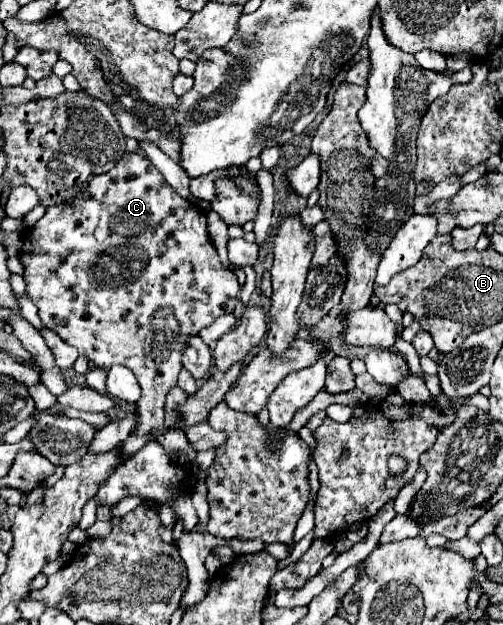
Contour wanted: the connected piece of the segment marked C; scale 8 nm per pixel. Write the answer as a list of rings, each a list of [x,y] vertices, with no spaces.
[[[127,152],[123,154],[123,158],[113,166],[113,170],[109,170],[107,174],[99,174],[99,176],[91,176],[87,190],[75,200],[69,202],[69,206],[51,206],[45,216],[35,224],[35,228],[31,228],[29,232],[23,234],[23,250],[21,250],[21,264],[25,268],[25,282],[27,282],[27,296],[31,296],[33,304],[39,308],[39,318],[43,322],[45,328],[55,330],[63,342],[67,342],[69,346],[75,346],[79,350],[79,354],[87,356],[95,366],[99,368],[109,368],[109,366],[127,366],[133,370],[133,374],[137,376],[143,396],[137,402],[137,414],[139,414],[139,424],[137,430],[125,440],[125,452],[133,454],[137,450],[141,450],[147,442],[145,438],[149,438],[149,434],[153,430],[157,430],[157,434],[165,432],[165,424],[163,424],[163,404],[165,404],[165,396],[167,392],[177,384],[177,376],[181,370],[181,354],[185,348],[185,342],[191,334],[199,334],[201,328],[213,324],[219,316],[223,314],[231,314],[239,302],[239,282],[237,276],[223,268],[219,262],[219,256],[209,240],[207,234],[207,220],[205,220],[205,212],[199,210],[197,206],[191,206],[187,200],[183,200],[161,176],[161,172],[149,162],[147,156],[137,154],[137,152]]]

